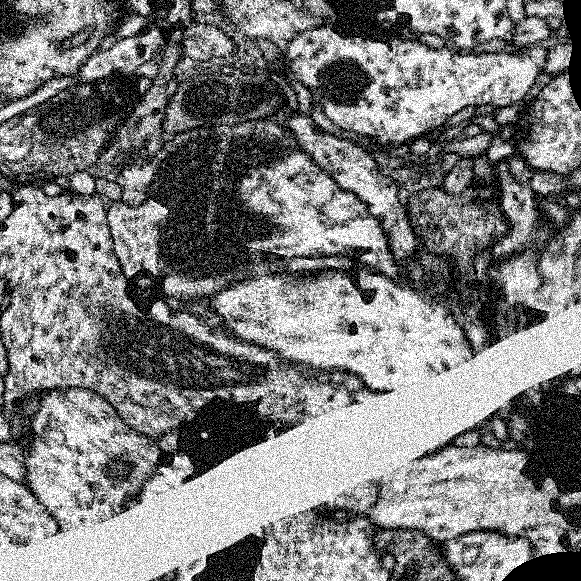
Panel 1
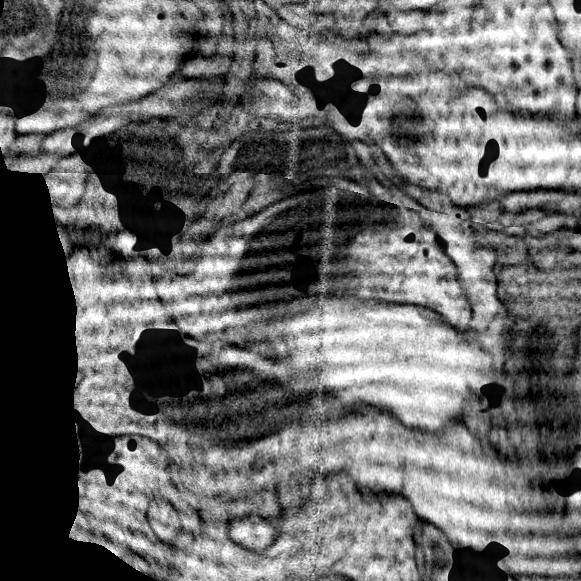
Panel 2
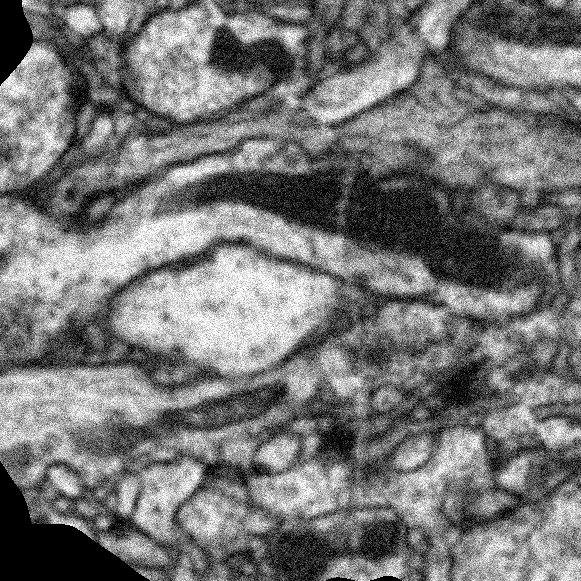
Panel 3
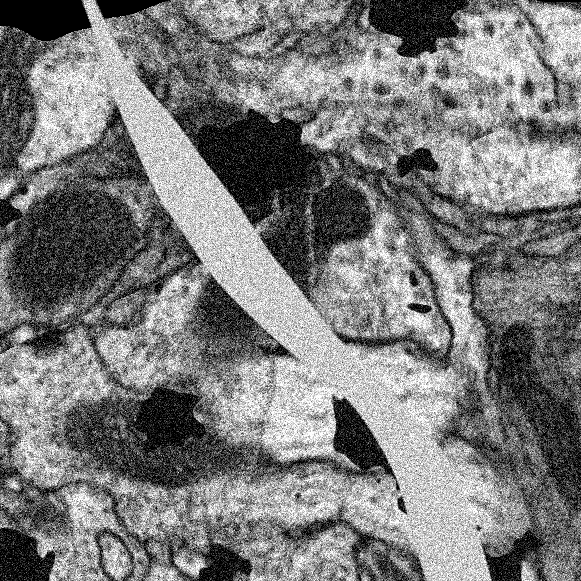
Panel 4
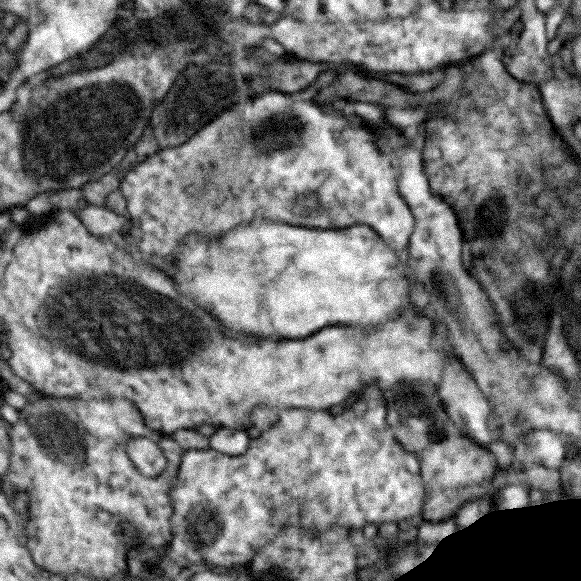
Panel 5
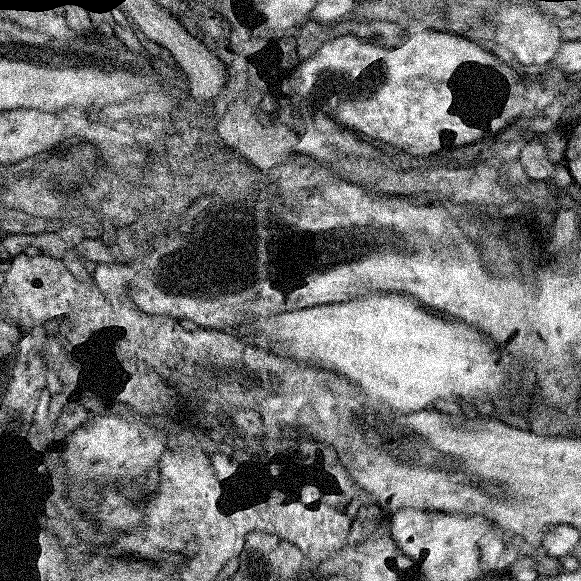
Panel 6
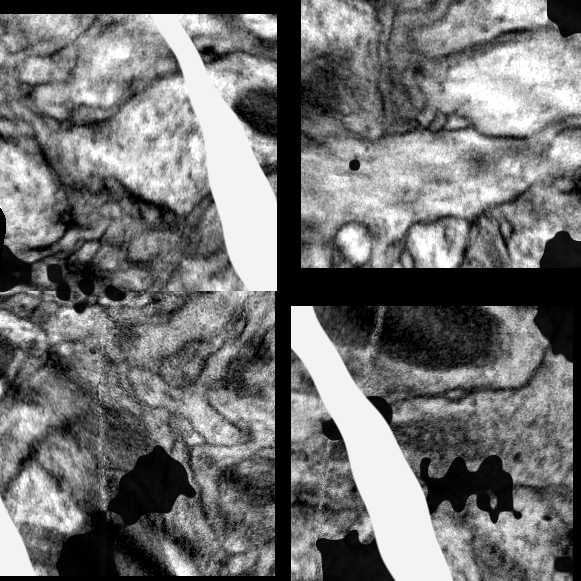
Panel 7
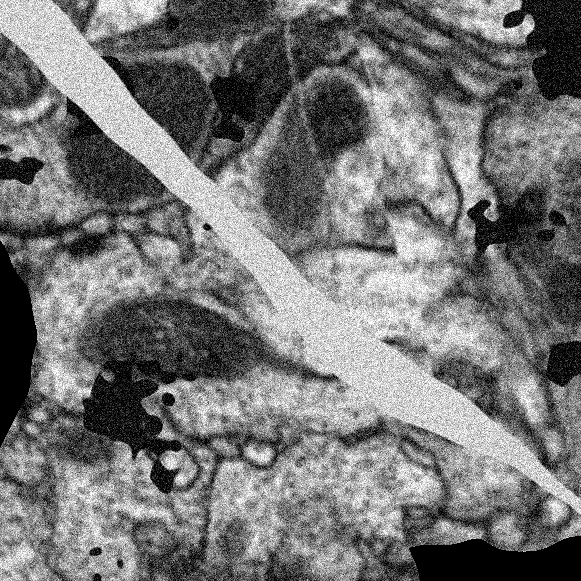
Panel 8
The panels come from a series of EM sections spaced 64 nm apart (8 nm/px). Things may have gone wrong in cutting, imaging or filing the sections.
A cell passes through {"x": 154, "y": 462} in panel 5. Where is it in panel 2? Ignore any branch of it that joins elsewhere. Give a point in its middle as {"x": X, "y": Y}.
{"x": 164, "y": 520}

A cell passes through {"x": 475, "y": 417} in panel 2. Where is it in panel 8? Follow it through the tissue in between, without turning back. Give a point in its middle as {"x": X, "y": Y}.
{"x": 467, "y": 286}

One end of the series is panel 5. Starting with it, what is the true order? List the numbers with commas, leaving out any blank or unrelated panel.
5, 8, 4, 2, 1, 7, 6, 3

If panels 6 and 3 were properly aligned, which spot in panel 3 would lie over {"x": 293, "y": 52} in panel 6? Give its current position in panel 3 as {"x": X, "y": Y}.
{"x": 319, "y": 9}

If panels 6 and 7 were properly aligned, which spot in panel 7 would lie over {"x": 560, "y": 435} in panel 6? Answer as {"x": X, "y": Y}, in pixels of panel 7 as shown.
{"x": 355, "y": 134}

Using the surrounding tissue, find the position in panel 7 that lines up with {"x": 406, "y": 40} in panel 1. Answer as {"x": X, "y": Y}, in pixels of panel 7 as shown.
{"x": 173, "y": 78}

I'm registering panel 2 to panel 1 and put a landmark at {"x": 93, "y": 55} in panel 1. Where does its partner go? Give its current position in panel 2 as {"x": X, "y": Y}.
{"x": 155, "y": 90}

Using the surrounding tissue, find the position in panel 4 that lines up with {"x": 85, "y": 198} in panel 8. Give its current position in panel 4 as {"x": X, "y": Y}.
{"x": 12, "y": 308}

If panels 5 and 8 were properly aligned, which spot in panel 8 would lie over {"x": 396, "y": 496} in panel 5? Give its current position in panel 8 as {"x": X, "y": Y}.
{"x": 405, "y": 485}

